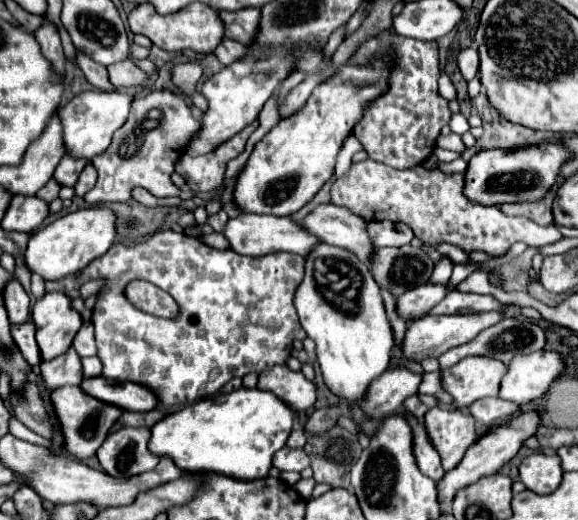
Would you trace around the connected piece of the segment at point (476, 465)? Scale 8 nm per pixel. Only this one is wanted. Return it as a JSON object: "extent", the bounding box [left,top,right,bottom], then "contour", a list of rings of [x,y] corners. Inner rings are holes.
{"extent":[437,413,539,503],"contour":[[[527,413],[527,415],[519,415],[513,421],[507,421],[505,425],[499,425],[495,429],[491,429],[487,435],[483,435],[481,439],[477,439],[465,453],[465,457],[461,459],[461,463],[451,469],[449,473],[445,473],[445,477],[437,483],[437,493],[439,493],[439,503],[451,503],[451,499],[455,499],[459,489],[469,487],[471,483],[475,483],[479,477],[485,475],[493,475],[497,473],[511,457],[515,457],[515,453],[519,451],[519,447],[523,445],[523,441],[531,435],[535,435],[539,427],[539,417],[535,413]]]}

